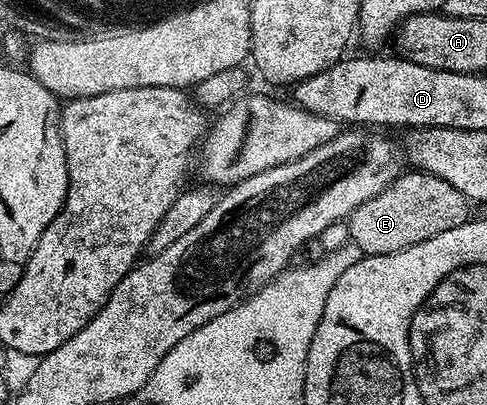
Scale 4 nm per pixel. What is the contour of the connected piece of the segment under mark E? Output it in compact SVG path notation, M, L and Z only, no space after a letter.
M406 170L387 188L380 190L376 198L368 198L364 206L356 206L348 218L350 239L359 253L368 256L396 254L400 250L408 250L408 246L428 242L428 238L436 238L436 234L444 234L444 230L456 230L456 226L471 219L470 208L471 201L466 200L456 186L444 182L444 178Z

